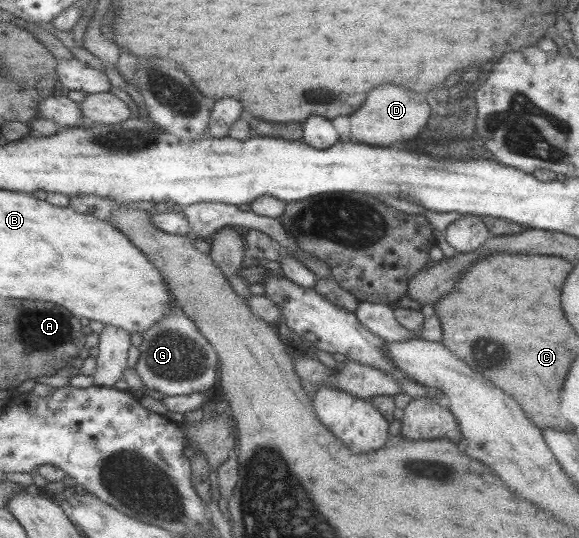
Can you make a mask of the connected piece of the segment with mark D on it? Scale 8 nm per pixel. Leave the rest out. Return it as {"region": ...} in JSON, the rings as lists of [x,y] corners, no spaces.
{"region":[[[383,84],[367,92],[363,106],[349,116],[350,132],[353,138],[368,145],[387,146],[391,142],[403,142],[417,136],[421,126],[431,114],[429,103],[421,94],[401,88],[397,84]]]}

